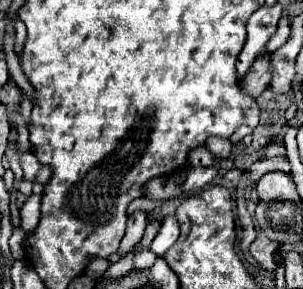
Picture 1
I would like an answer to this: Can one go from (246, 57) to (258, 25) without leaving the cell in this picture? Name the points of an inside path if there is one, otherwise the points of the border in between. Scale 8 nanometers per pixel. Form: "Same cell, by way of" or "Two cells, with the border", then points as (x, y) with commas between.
Same cell, by way of (255, 43)

